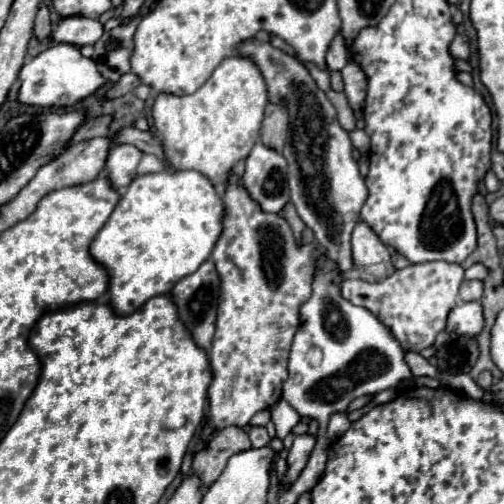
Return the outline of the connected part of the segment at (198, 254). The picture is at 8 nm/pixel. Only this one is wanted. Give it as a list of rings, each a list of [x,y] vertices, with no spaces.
[[[166,168],[156,174],[146,174],[134,178],[128,186],[126,194],[118,200],[114,212],[106,220],[106,224],[96,234],[94,242],[90,244],[90,256],[108,272],[108,292],[110,292],[110,306],[114,314],[132,314],[138,310],[146,300],[168,294],[174,284],[192,274],[200,268],[204,260],[210,258],[220,234],[222,234],[222,216],[224,204],[214,188],[214,184],[196,170],[182,170],[176,172]]]

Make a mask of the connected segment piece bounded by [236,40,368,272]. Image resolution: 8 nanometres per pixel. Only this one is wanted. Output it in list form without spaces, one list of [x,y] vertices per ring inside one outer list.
[[[258,40],[238,44],[236,54],[250,58],[260,68],[260,74],[268,86],[268,100],[274,104],[286,104],[290,130],[282,154],[288,162],[290,200],[296,206],[298,216],[308,228],[314,230],[316,242],[326,250],[328,258],[334,260],[342,272],[352,270],[350,234],[368,198],[368,190],[358,172],[356,160],[352,158],[352,142],[348,132],[338,124],[334,106],[316,86],[308,68],[300,60],[280,48],[274,48],[270,42]]]

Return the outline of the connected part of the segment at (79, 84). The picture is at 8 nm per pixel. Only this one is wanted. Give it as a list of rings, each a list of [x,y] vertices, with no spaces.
[[[56,44],[50,50],[44,50],[38,54],[32,62],[24,64],[20,70],[22,86],[20,86],[20,102],[30,106],[74,106],[82,98],[90,96],[100,88],[106,80],[98,72],[92,58],[84,58],[80,50],[76,50],[70,44]]]

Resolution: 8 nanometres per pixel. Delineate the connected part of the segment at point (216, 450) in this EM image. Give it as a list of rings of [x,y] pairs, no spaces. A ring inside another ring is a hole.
[[[226,426],[194,456],[192,472],[200,478],[202,486],[210,486],[222,474],[230,456],[250,450],[248,434],[238,426]]]

